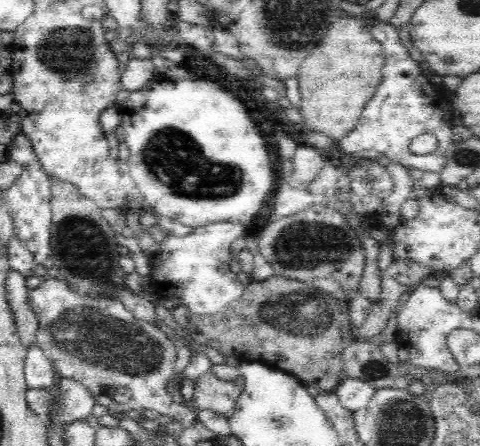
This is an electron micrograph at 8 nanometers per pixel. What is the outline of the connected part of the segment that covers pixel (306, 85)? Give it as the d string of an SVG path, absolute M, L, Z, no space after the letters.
M355 16L335 19L319 46L303 59L298 70L301 116L307 131L321 132L337 141L349 134L382 80L385 55L367 24Z

